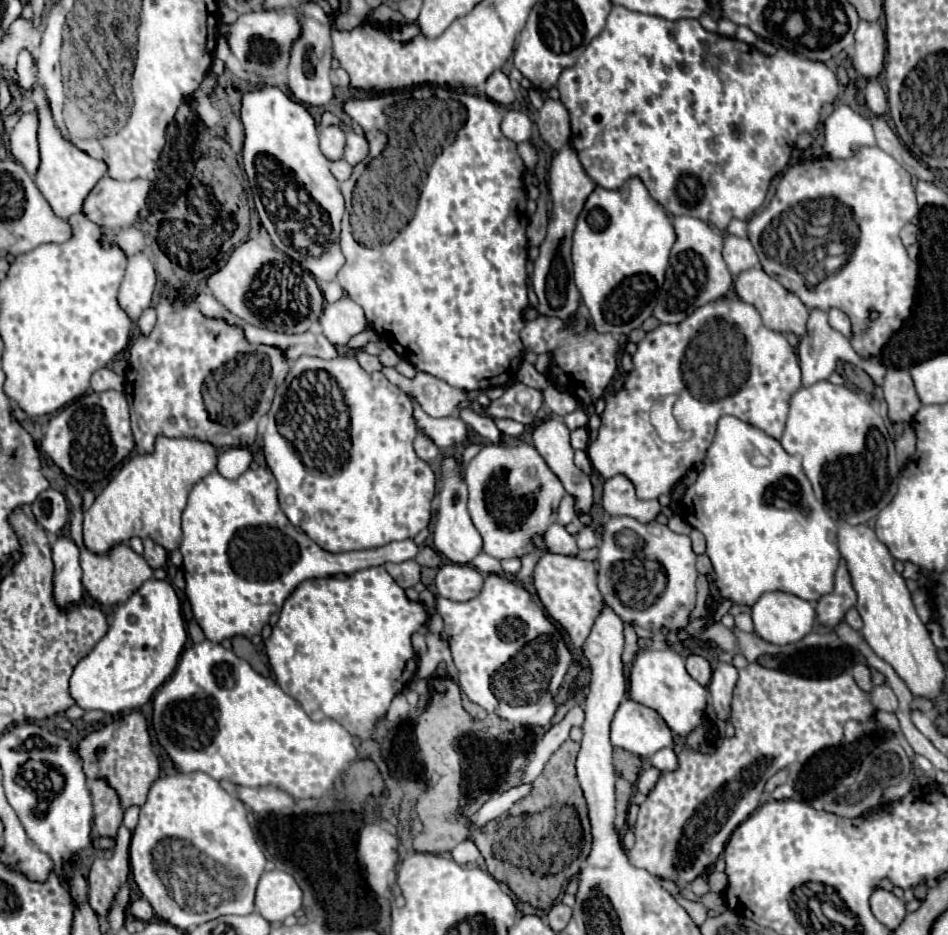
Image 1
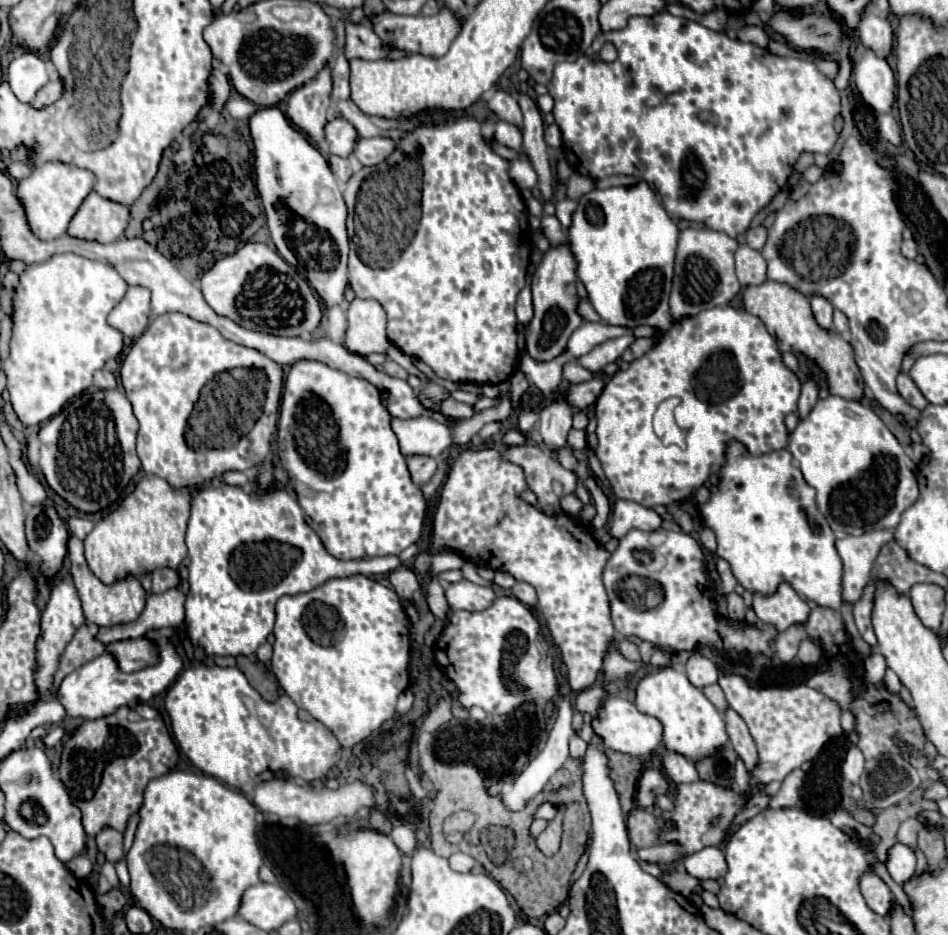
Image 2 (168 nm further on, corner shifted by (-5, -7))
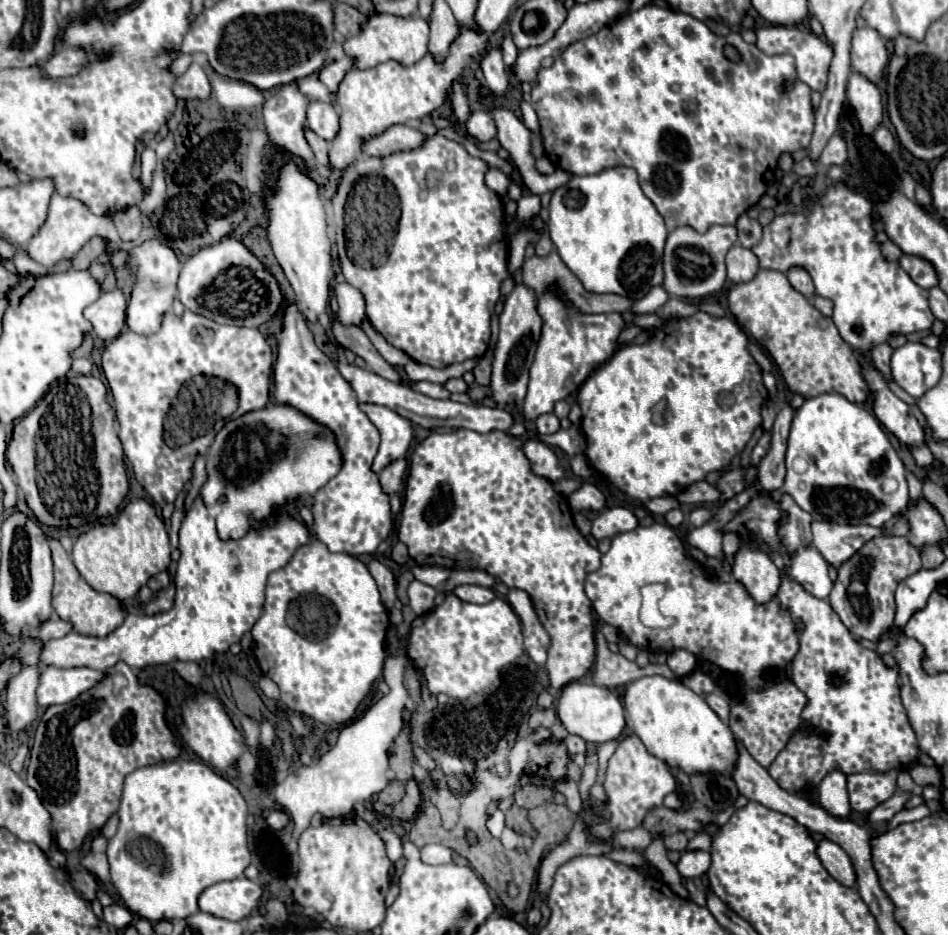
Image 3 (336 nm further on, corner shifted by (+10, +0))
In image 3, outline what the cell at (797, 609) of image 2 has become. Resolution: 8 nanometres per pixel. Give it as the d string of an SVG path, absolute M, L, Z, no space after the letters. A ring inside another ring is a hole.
M744 545L734 555L732 575L746 585L748 593L754 597L756 603L766 603L778 593L780 585L780 571L772 563L772 559L750 545Z

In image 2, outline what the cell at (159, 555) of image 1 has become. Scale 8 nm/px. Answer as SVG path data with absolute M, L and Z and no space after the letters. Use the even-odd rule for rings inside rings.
M157 568L153 572L153 584L151 584L151 592L165 592L169 588L175 588L179 584L179 576L175 570L171 568Z

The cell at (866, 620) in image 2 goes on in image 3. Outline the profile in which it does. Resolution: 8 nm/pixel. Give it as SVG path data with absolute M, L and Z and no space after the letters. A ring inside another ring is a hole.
M878 535L876 539L864 543L864 547L856 551L848 563L844 563L844 567L838 567L838 577L830 593L830 605L852 635L868 641L878 641L894 623L894 591L898 583L920 571L920 567L920 549L912 547L906 537Z

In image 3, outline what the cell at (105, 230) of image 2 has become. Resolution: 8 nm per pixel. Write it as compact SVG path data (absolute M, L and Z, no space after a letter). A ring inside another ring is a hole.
M58 193L52 195L50 199L50 209L48 209L48 219L46 223L42 225L42 229L30 239L30 243L26 245L26 253L30 259L34 259L36 263L44 265L46 269L56 265L58 261L62 259L72 259L80 249L82 245L92 239L94 235L98 237L104 237L110 247L108 247L108 253L112 251L118 251L120 249L120 239L118 239L118 233L116 233L116 227L110 223L110 219L106 217L98 217L94 215L84 203L80 203L78 199L70 199L70 197L62 197Z

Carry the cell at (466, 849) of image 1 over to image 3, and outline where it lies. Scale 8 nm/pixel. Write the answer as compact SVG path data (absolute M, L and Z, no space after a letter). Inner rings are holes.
M424 845L420 849L420 857L428 865L442 865L452 861L452 851L444 845Z

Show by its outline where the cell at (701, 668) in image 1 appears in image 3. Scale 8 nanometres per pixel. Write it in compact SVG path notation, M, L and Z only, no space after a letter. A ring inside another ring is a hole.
M678 649L678 651L672 651L672 653L668 655L668 661L666 661L666 663L668 663L668 667L672 669L674 675L684 677L684 675L688 675L688 673L694 671L694 667L696 667L696 657L694 657L692 653L684 651L684 649Z

